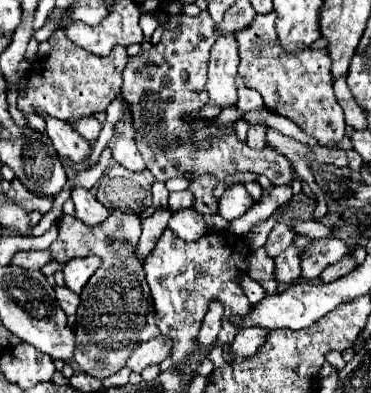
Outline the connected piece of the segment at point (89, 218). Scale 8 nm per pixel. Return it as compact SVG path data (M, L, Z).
M84 187L72 189L72 201L76 205L76 217L86 225L98 225L110 215L110 211L104 205L100 205L96 197Z

